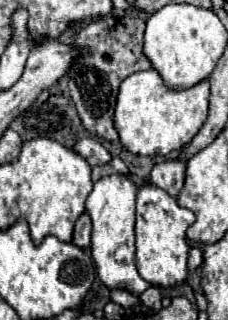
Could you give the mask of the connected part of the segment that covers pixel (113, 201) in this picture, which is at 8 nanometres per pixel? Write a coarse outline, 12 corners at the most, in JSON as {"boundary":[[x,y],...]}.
{"boundary":[[122,176],[94,184],[92,258],[108,290],[140,296],[134,258],[138,186]]}

